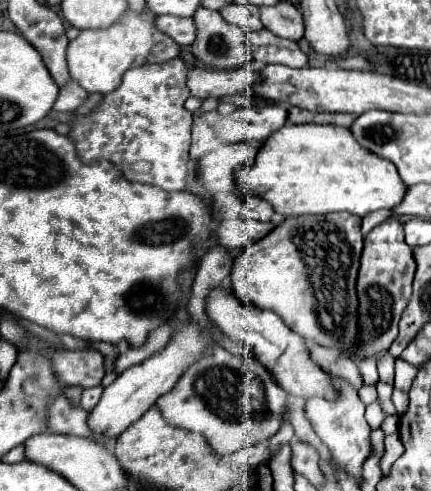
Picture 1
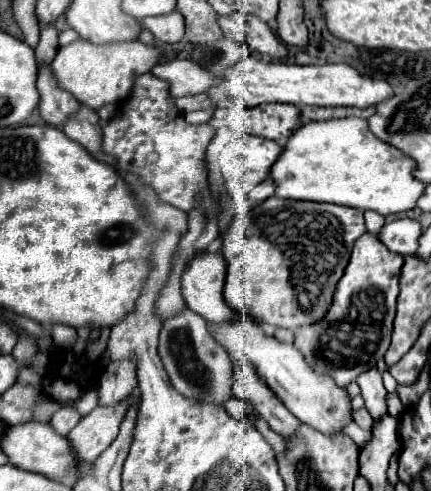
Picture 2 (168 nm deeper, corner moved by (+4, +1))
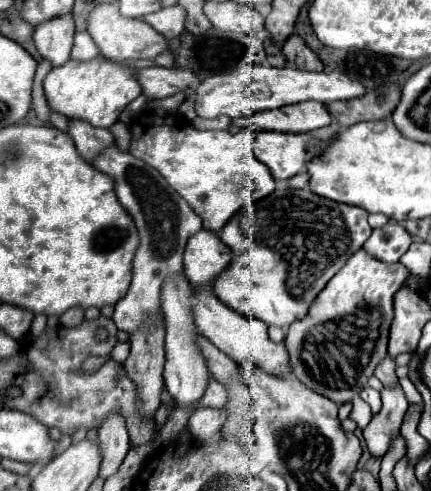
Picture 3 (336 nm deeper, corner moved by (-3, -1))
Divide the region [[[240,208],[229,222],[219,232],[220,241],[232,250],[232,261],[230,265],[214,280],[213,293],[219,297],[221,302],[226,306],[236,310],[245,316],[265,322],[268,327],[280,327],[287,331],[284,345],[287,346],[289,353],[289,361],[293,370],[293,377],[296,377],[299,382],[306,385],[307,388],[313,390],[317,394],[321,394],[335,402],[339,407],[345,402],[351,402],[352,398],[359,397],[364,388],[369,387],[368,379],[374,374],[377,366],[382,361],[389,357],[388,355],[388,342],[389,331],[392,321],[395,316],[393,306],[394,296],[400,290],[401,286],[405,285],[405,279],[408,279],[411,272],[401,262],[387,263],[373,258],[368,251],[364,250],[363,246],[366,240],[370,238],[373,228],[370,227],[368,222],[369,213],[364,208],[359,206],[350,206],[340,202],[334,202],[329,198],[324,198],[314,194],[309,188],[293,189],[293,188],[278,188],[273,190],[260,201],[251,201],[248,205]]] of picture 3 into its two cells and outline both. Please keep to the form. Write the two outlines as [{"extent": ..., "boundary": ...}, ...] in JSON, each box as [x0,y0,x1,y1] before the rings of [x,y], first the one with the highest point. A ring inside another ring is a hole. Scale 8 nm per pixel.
[{"extent":[213,188,373,330],"boundary":[[[278,188],[278,190],[273,190],[266,196],[266,198],[260,201],[251,201],[248,205],[244,205],[244,208],[240,208],[229,222],[222,228],[219,232],[220,241],[228,246],[228,249],[232,250],[232,261],[230,265],[214,280],[213,293],[216,297],[219,297],[221,302],[224,302],[226,306],[236,310],[245,316],[253,318],[253,320],[258,320],[265,322],[268,327],[280,327],[283,330],[289,330],[290,325],[293,322],[302,320],[308,316],[310,307],[312,303],[316,301],[316,297],[320,294],[320,291],[324,290],[324,287],[328,285],[328,282],[336,276],[338,271],[343,268],[344,264],[348,262],[352,254],[355,254],[357,250],[363,248],[366,240],[370,238],[373,228],[370,227],[368,222],[369,213],[364,210],[364,208],[359,208],[359,206],[350,206],[348,204],[343,204],[340,202],[334,202],[334,200],[329,198],[324,198],[317,194],[314,194],[309,190],[309,188],[293,189],[293,188]]]},{"extent":[284,248,411,407],"boundary":[[[364,248],[352,254],[348,262],[328,282],[324,290],[312,303],[308,316],[293,322],[287,330],[284,345],[287,346],[293,377],[317,394],[335,402],[339,407],[352,398],[359,397],[364,388],[369,387],[368,379],[377,366],[389,357],[389,331],[395,316],[394,296],[405,285],[411,272],[401,262],[387,263],[373,258]]]}]

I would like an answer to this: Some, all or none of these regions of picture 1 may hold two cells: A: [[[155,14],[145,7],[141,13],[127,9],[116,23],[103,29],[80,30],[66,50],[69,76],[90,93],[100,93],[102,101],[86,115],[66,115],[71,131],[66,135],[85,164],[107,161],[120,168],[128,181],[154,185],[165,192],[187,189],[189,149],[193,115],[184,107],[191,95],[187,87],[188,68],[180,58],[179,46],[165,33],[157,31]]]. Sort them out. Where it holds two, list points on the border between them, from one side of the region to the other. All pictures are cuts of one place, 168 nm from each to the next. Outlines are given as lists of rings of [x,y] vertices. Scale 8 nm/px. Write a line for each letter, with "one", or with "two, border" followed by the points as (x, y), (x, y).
A: two, border (179, 57), (131, 66), (122, 75), (119, 84), (102, 95)

